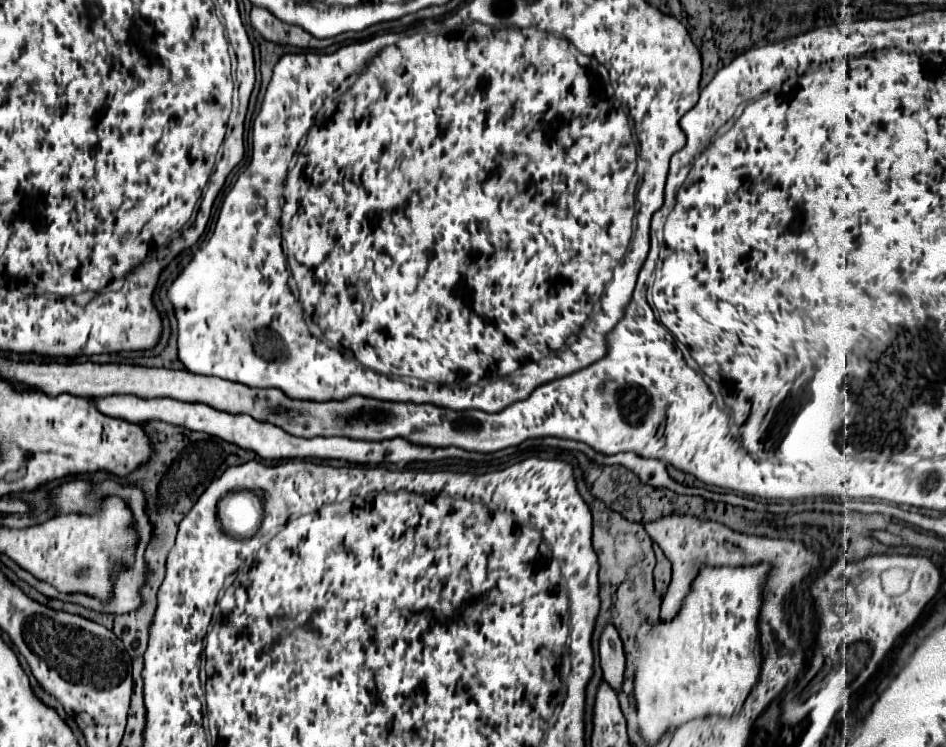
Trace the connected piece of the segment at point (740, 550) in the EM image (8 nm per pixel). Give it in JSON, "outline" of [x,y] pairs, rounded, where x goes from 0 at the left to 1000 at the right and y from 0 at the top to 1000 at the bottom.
{"outline":[[[707,689],[703,695],[695,695],[692,700],[682,700],[684,714],[701,740],[711,754],[711,775],[707,783],[705,797],[699,807],[699,823],[701,831],[711,831],[718,821],[718,813],[722,810],[722,799],[726,799],[726,791],[730,788],[730,778],[737,772],[737,764],[741,756],[747,759],[794,759],[811,754],[815,764],[811,772],[823,772],[823,791],[815,791],[807,797],[807,813],[802,818],[802,845],[804,839],[815,842],[815,853],[823,847],[823,839],[830,839],[834,823],[830,823],[830,807],[832,794],[838,783],[842,783],[851,770],[859,767],[866,754],[866,743],[855,738],[849,727],[842,724],[826,724],[826,722],[811,722],[811,719],[796,719],[796,716],[783,716],[779,711],[773,711],[771,705],[754,697],[741,697],[733,692],[716,692]]]}

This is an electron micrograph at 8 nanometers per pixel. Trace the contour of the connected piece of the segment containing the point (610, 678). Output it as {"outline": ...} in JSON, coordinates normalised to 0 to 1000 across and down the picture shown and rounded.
{"outline":[[[642,837],[635,850],[633,877],[635,877],[635,896],[640,912],[650,925],[656,925],[659,901],[661,901],[661,871],[659,871],[656,853],[648,837]]]}

